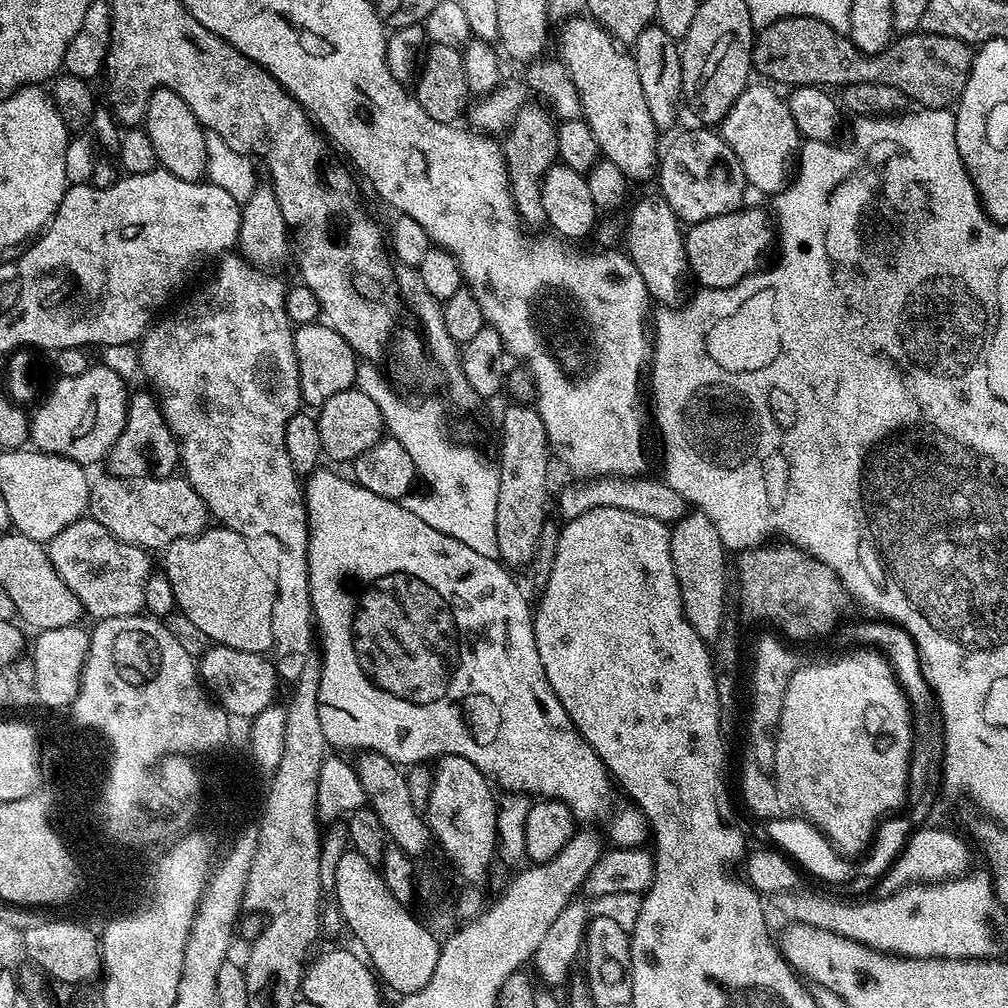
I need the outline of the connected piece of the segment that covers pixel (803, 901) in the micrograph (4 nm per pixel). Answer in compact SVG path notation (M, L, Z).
M972 870L938 884L911 884L889 896L857 904L804 891L770 894L766 897L767 907L771 911L773 908L784 922L818 926L859 944L869 944L877 951L902 956L982 960L995 957L1004 944L992 925L992 911L997 911L998 905L991 875L984 870Z

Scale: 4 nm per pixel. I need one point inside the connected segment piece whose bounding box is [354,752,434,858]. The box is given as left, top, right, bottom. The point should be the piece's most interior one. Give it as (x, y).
(386, 791)

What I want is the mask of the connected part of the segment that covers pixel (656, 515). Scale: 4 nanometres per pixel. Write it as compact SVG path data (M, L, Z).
M597 476L595 478L585 479L583 482L572 482L576 484L568 484L560 492L560 497L555 497L554 508L560 511L561 521L567 522L578 518L582 514L586 514L595 508L617 508L618 510L626 510L634 514L642 514L646 518L654 518L658 522L666 525L673 525L677 520L684 517L684 513L689 511L690 505L687 500L682 499L678 494L678 490L670 490L668 484L663 479L648 480L649 478L635 478L633 476Z

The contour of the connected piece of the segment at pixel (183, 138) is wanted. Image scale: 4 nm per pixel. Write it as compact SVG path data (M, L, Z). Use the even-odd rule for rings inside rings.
M155 88L150 94L146 114L142 121L144 131L150 134L150 143L154 145L156 163L164 171L182 178L186 182L203 181L208 171L208 136L200 119L169 88Z

